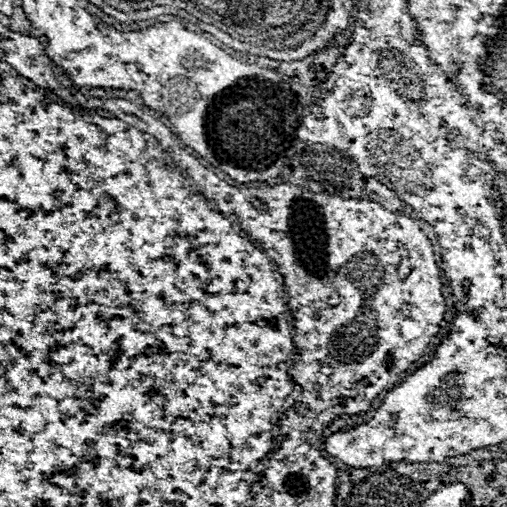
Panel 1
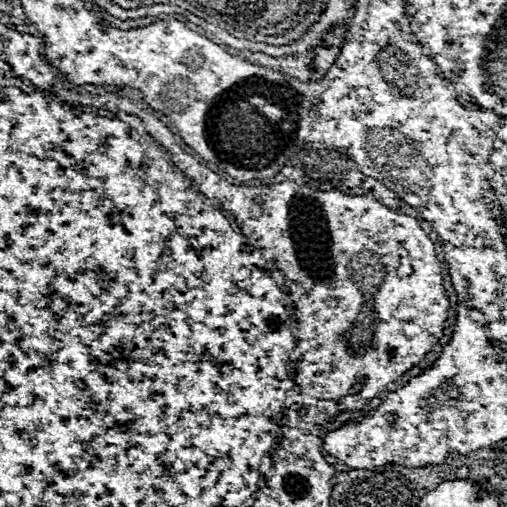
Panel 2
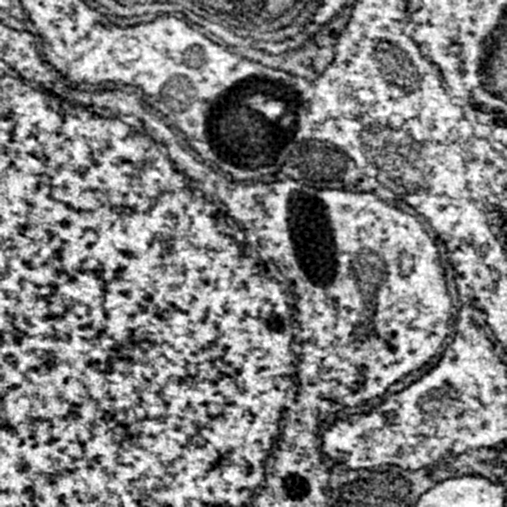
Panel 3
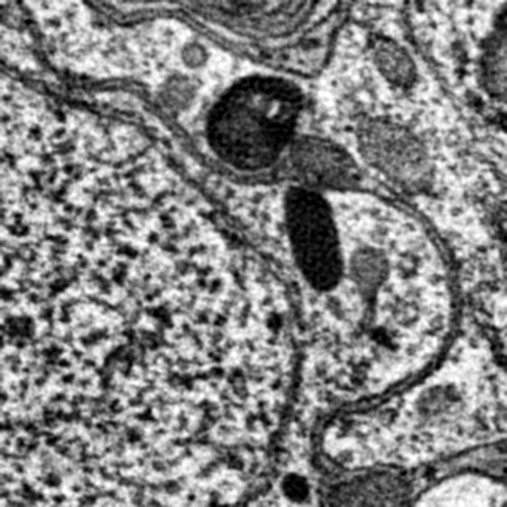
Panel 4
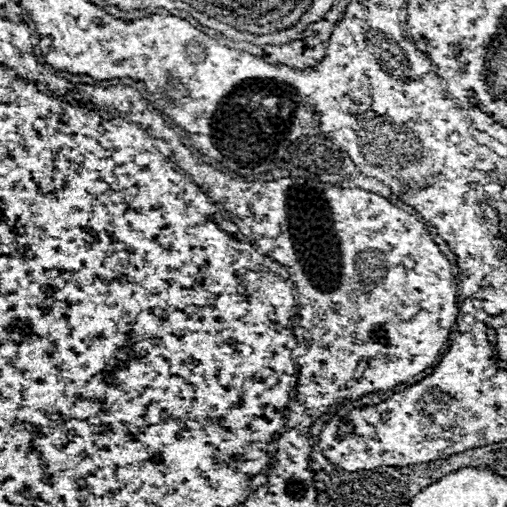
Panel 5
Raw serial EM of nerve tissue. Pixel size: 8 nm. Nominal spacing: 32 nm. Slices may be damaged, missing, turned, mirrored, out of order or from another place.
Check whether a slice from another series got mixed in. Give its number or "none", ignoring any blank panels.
none

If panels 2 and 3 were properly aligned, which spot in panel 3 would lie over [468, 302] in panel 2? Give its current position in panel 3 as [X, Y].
[468, 302]

